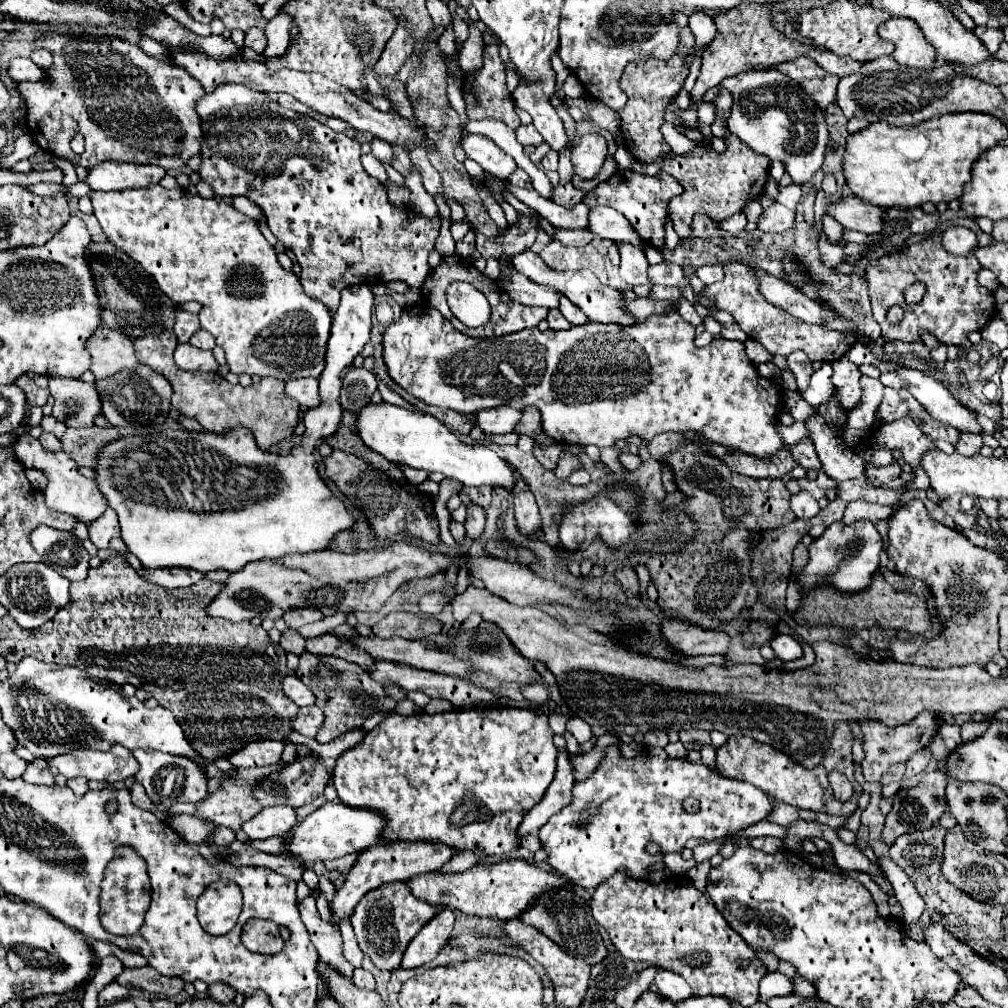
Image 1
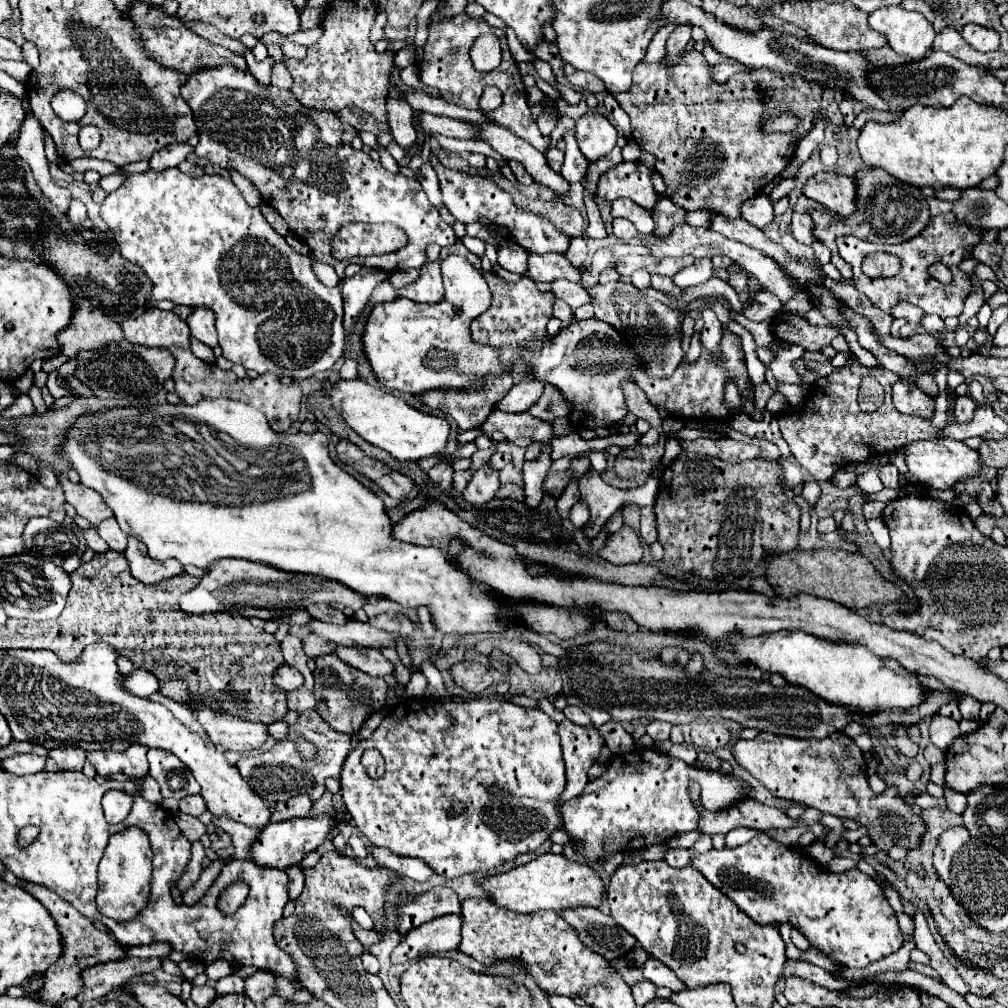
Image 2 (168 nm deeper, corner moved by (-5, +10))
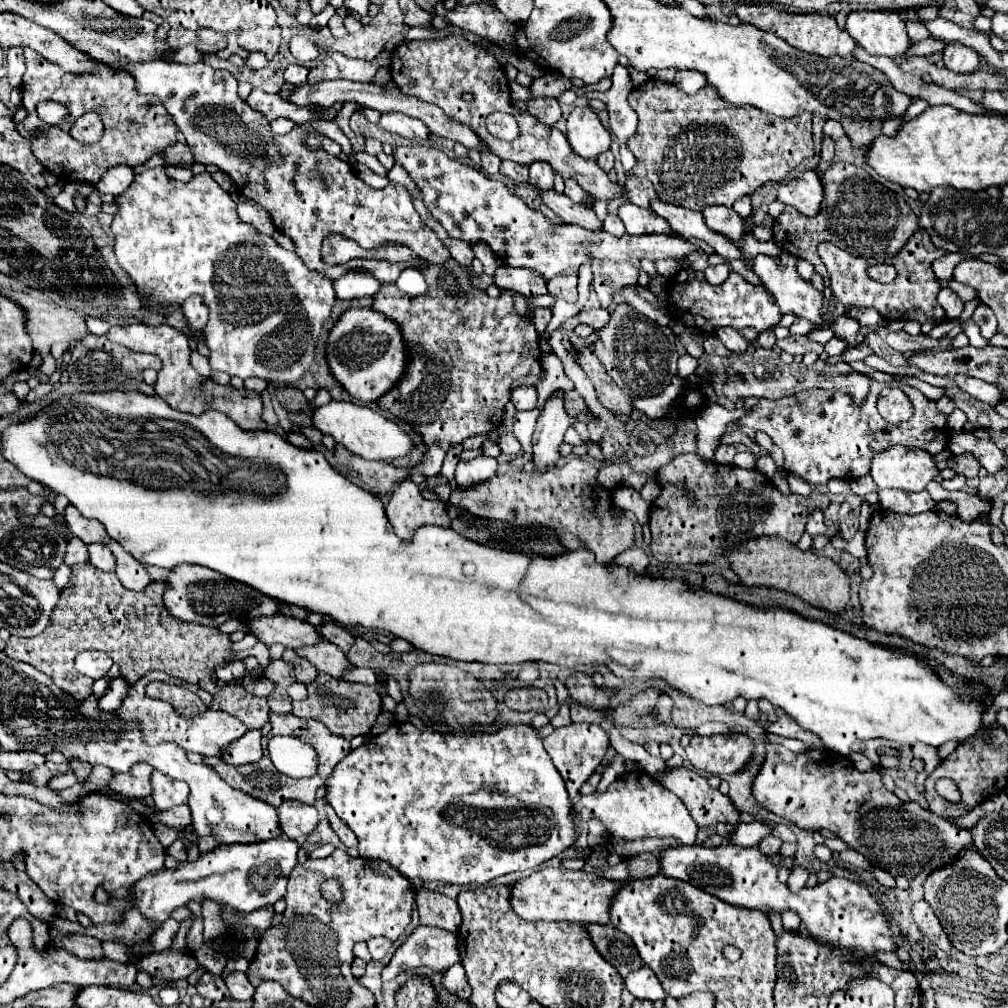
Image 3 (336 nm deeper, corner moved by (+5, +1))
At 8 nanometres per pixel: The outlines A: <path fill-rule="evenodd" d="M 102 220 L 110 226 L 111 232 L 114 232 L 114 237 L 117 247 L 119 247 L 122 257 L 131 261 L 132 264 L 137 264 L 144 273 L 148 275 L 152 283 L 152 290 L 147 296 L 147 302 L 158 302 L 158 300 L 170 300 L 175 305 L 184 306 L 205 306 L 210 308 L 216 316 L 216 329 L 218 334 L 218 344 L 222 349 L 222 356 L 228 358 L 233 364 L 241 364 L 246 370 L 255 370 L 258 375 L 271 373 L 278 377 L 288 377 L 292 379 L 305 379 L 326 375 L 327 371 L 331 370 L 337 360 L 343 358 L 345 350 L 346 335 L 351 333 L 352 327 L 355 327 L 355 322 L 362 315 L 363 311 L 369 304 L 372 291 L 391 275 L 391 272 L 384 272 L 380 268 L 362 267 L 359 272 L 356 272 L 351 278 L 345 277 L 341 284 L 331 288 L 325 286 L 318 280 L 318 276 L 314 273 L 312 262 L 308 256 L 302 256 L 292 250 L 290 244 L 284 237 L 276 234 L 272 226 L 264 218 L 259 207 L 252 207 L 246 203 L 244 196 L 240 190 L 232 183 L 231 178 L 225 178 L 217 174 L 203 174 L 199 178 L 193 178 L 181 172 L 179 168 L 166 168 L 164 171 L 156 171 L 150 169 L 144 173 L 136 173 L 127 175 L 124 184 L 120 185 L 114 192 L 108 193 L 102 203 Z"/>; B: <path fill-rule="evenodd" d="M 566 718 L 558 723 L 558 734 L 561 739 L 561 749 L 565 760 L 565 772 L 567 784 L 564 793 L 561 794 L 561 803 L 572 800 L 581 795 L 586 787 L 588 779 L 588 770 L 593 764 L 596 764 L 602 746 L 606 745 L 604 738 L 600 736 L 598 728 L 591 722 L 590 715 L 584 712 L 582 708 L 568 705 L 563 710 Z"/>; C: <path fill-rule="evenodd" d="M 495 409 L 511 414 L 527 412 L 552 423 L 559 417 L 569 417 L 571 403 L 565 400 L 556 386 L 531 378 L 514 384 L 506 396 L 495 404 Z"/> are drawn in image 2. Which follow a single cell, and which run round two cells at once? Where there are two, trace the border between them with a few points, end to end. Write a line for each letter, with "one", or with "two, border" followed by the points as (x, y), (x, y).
A: two, border (340, 284), (343, 310), (342, 325), (348, 333)
B: two, border (566, 718), (579, 725), (594, 727)
C: two, border (545, 383), (539, 398), (527, 411)

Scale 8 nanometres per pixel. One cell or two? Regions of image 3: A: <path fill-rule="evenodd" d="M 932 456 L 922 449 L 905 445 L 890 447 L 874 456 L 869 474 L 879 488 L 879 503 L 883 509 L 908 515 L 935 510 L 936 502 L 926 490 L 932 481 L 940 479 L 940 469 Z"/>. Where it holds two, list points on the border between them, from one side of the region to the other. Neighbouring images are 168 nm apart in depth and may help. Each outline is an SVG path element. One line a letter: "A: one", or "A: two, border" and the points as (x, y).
A: two, border (879, 489), (887, 487), (903, 488), (911, 491), (925, 490)

